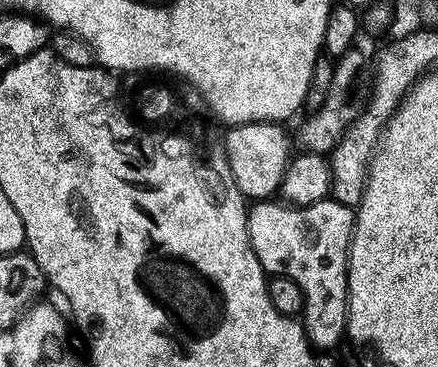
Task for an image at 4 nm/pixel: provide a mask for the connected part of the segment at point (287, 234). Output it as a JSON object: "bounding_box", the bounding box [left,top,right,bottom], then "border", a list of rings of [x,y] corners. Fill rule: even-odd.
{"bounding_box":[247,198,355,344],"border":[[[327,198],[296,207],[278,200],[253,203],[247,211],[249,242],[260,266],[271,277],[287,276],[302,291],[305,303],[310,306],[310,332],[318,344],[334,344],[347,335],[346,331],[346,262],[350,258],[350,238],[354,234],[355,209],[348,204]]]}

